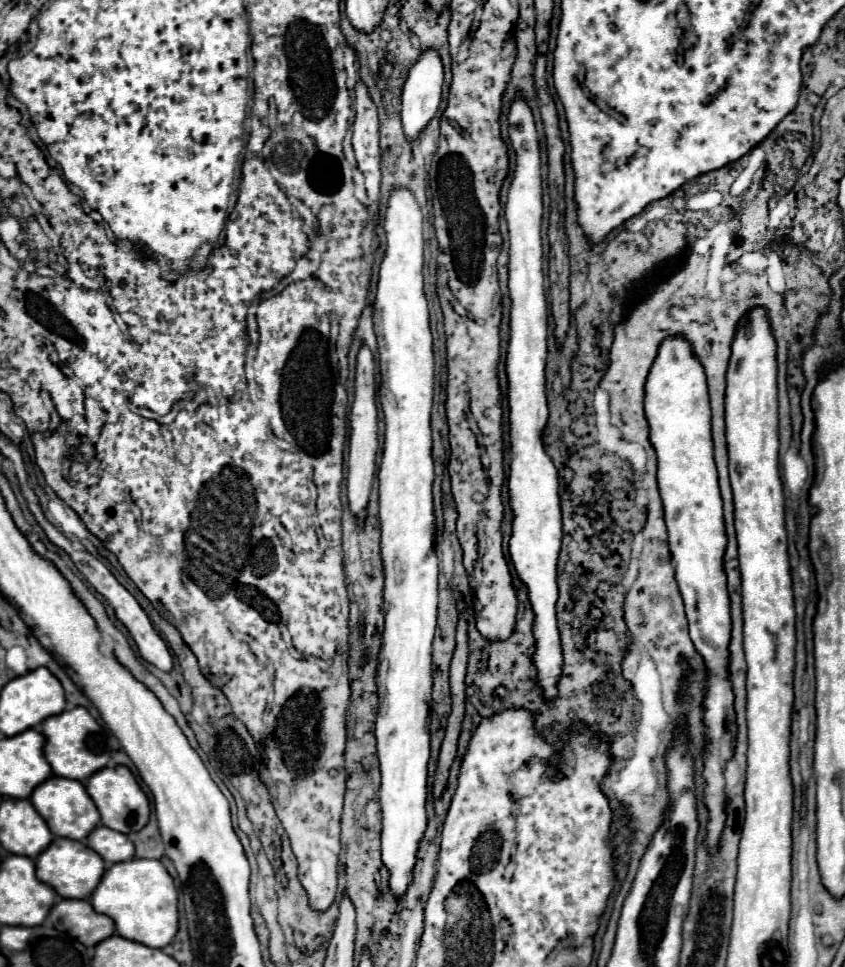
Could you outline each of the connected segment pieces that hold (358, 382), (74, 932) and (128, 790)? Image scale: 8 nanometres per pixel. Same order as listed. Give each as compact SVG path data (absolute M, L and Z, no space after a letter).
M363 346L357 354L357 376L355 376L355 400L351 408L351 438L349 438L349 472L347 472L347 496L349 508L359 526L365 524L369 510L369 496L375 476L375 458L377 458L377 406L375 406L375 360L373 354Z
M61 900L51 908L49 920L57 930L79 938L85 946L95 946L115 934L115 922L93 910L89 900Z
M115 766L115 768L103 768L99 772L95 772L87 784L85 784L89 796L93 798L99 814L101 814L101 824L111 828L111 830L117 830L117 832L123 832L123 834L129 834L129 832L139 832L147 820L149 820L149 800L145 796L145 792L141 790L141 786L137 784L135 776L131 774L131 770L127 766Z

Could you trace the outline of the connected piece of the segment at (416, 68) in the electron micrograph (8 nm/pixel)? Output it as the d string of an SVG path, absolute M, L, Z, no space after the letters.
M425 50L419 60L413 64L407 82L403 86L403 110L401 110L401 118L403 118L403 130L405 130L405 138L409 142L415 142L419 138L419 134L425 130L425 126L435 118L439 104L441 104L441 90L443 90L443 64L437 52L433 50Z

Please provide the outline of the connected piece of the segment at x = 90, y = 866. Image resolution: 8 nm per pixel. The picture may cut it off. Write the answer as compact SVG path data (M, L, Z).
M53 838L49 848L39 854L35 864L37 878L43 884L51 886L63 898L89 898L105 872L105 860L95 850L91 850L85 842L69 838Z

